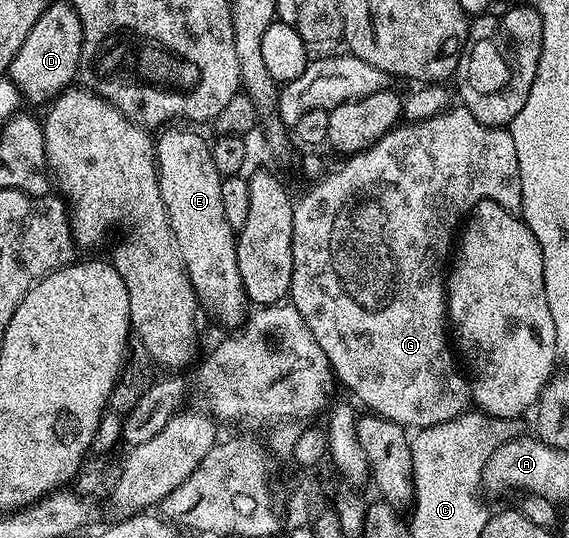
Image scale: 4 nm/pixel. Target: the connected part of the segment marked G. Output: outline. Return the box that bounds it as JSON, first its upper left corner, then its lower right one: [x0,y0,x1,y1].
[290,106,522,430]

